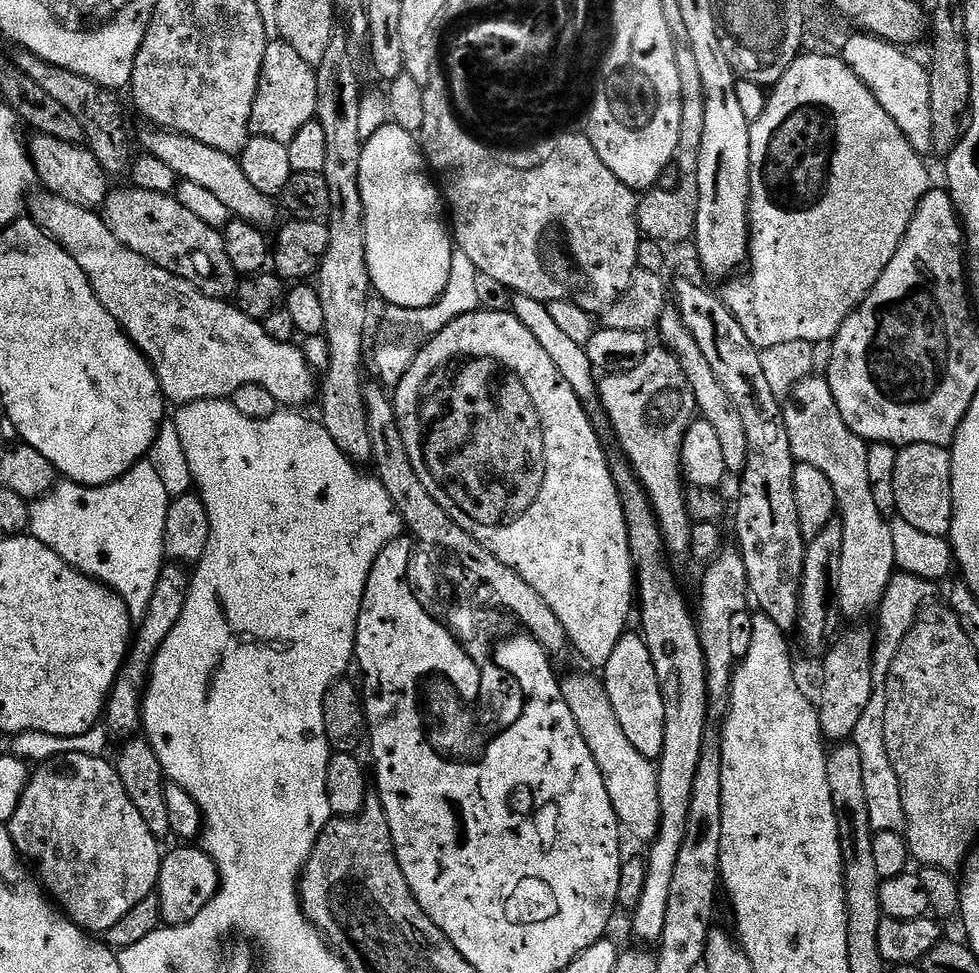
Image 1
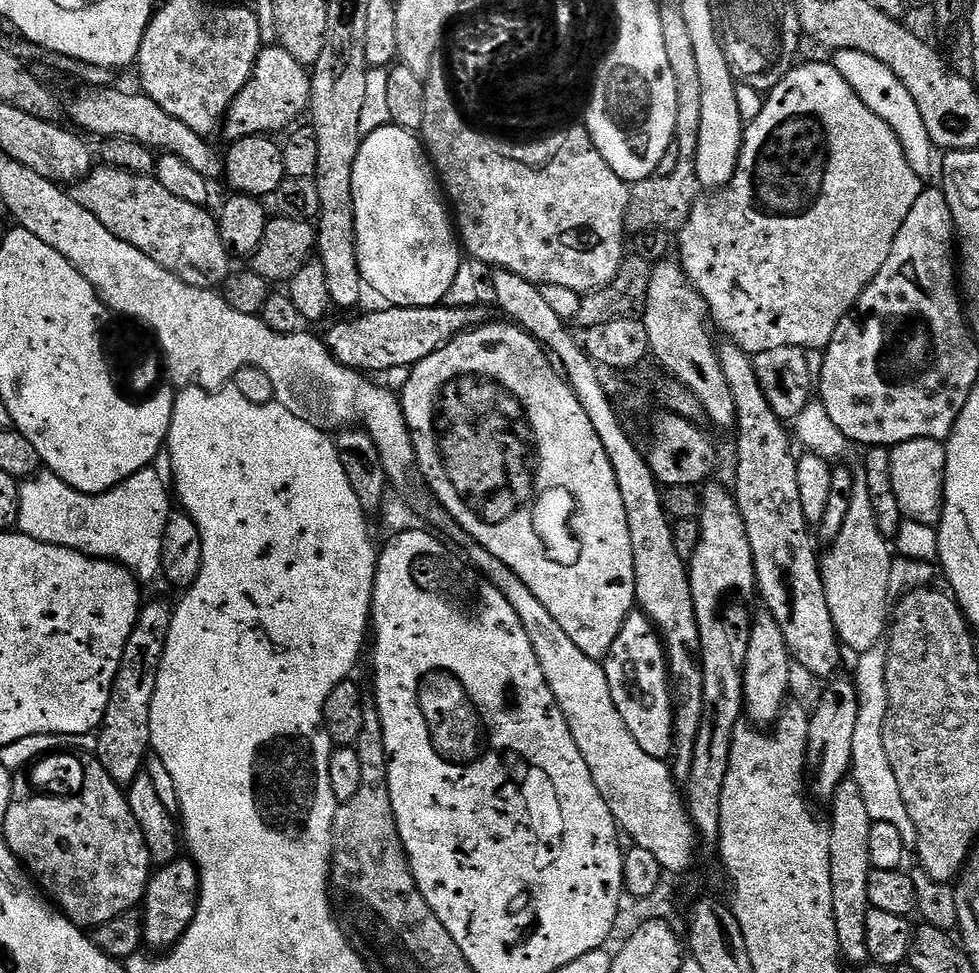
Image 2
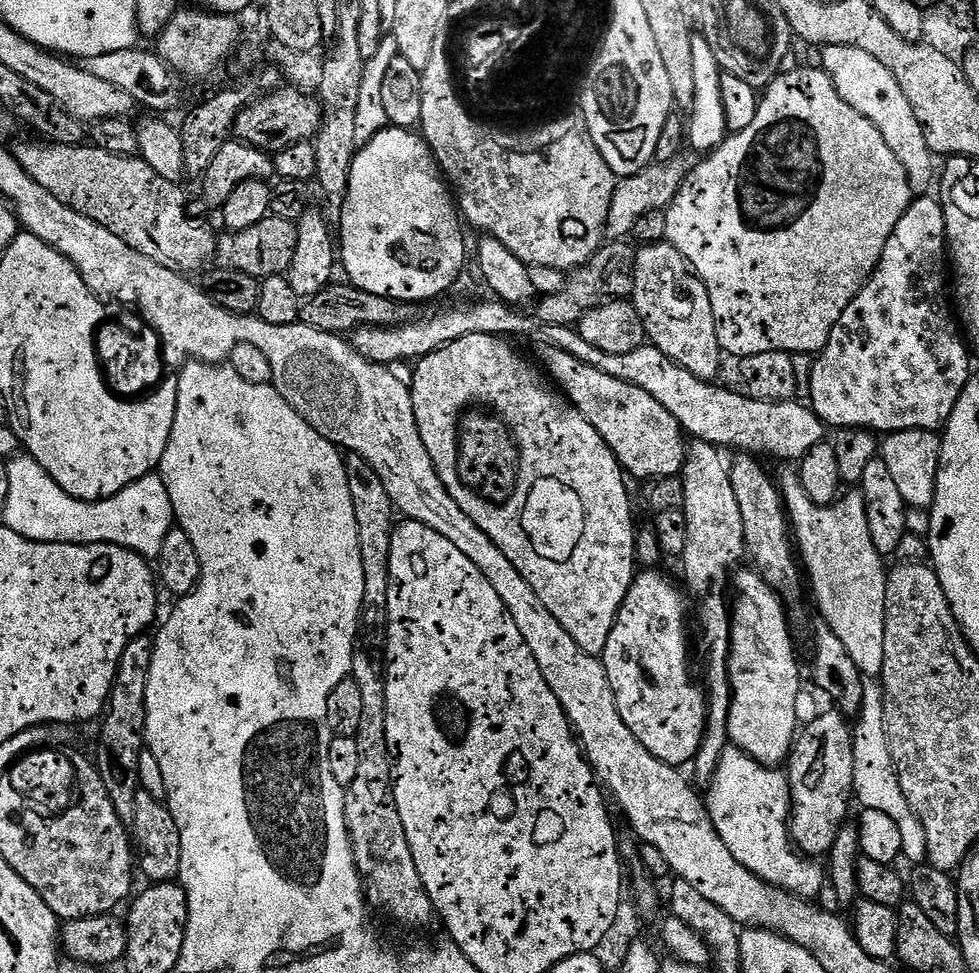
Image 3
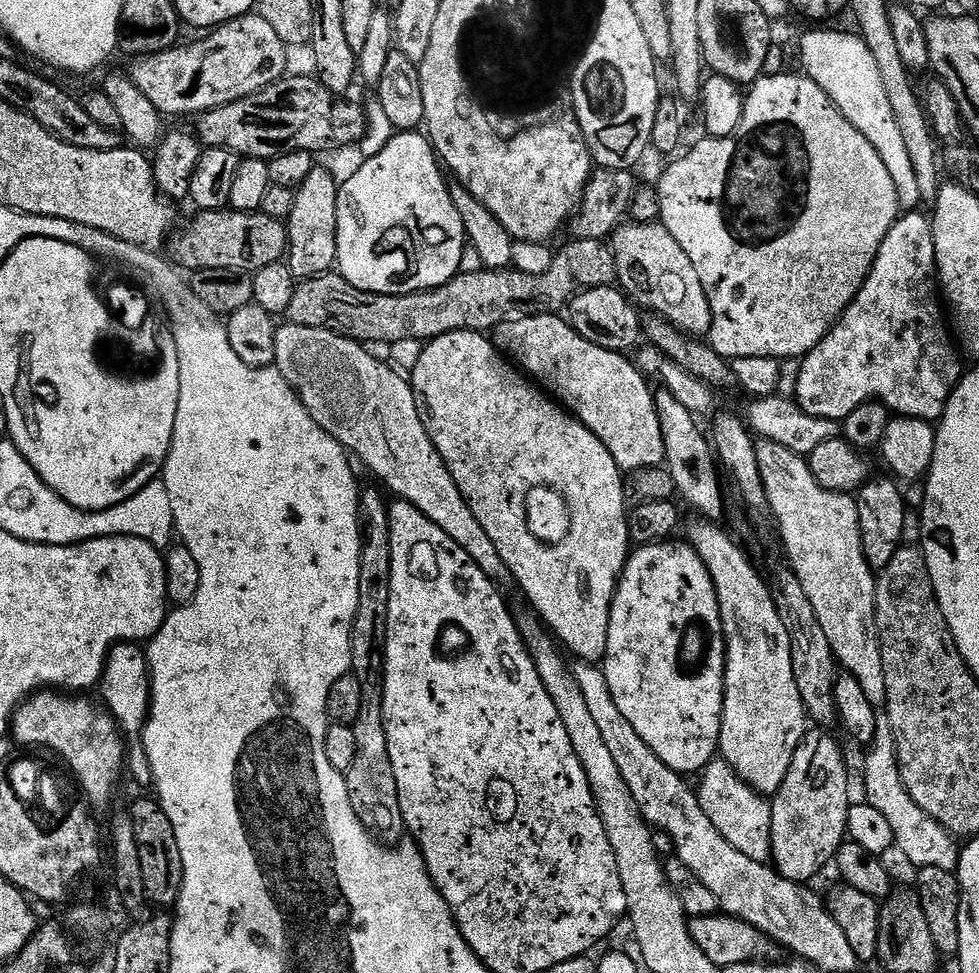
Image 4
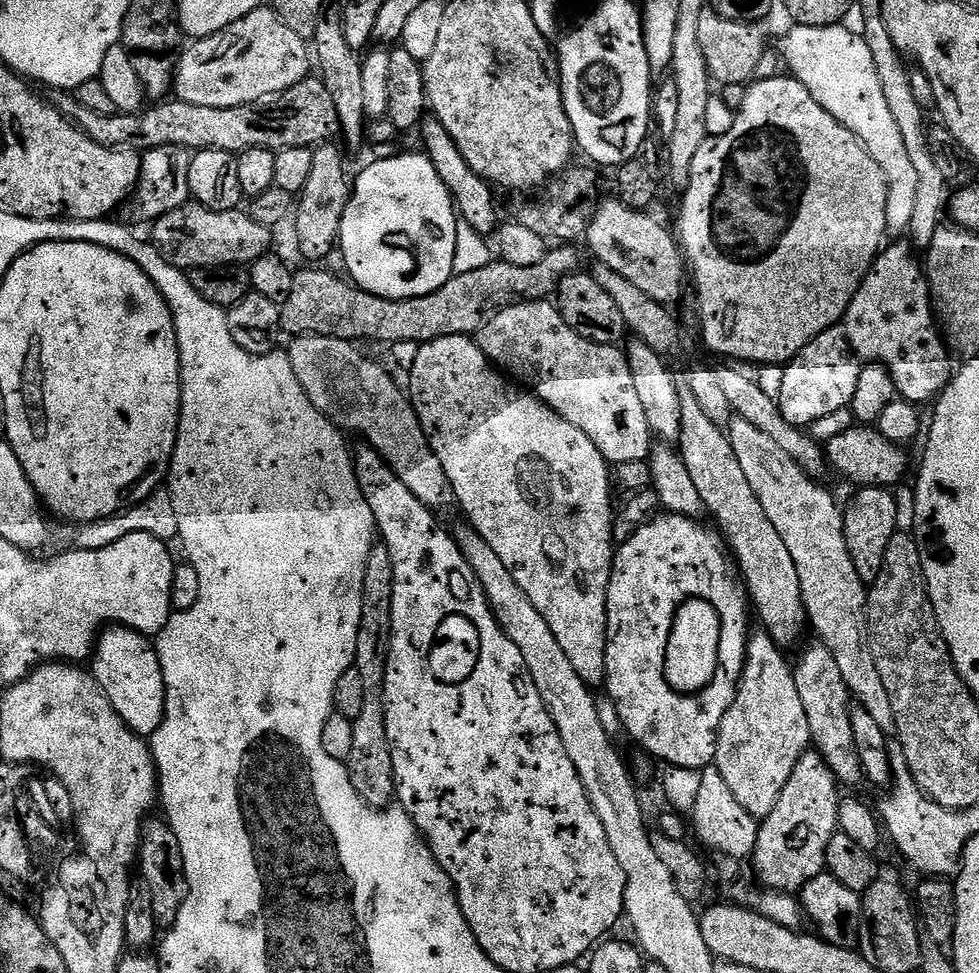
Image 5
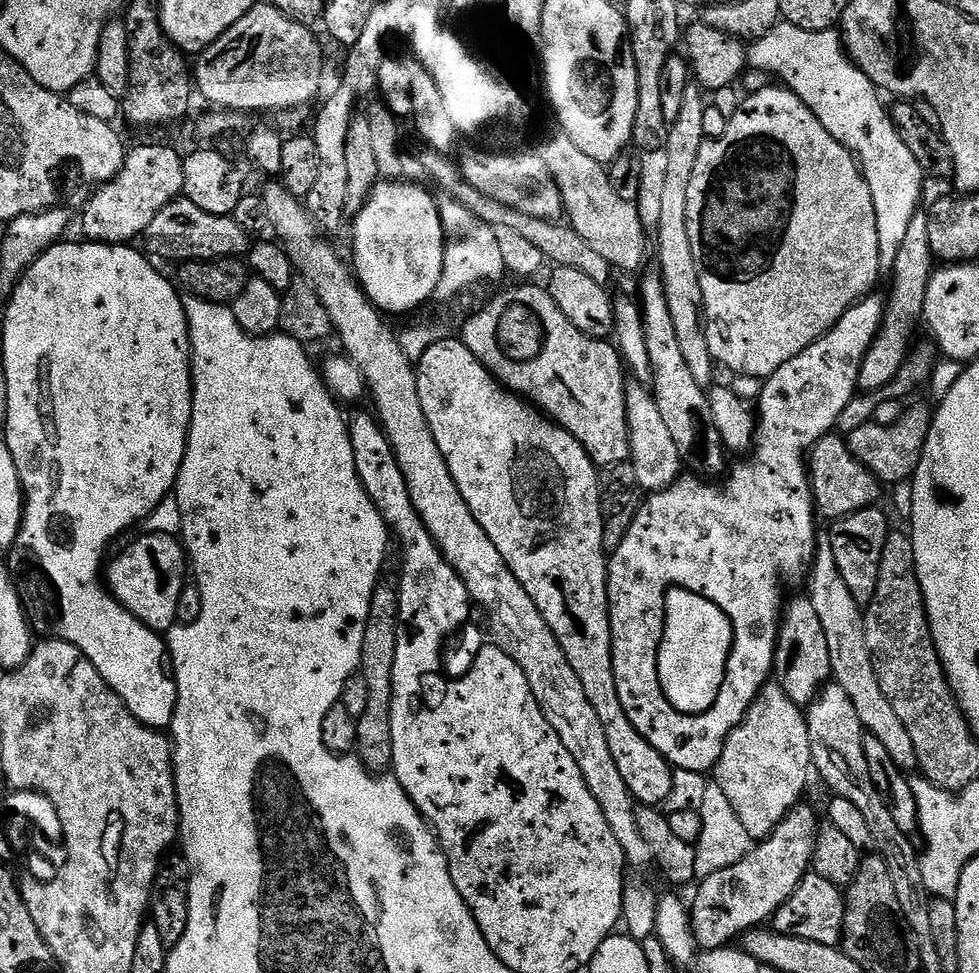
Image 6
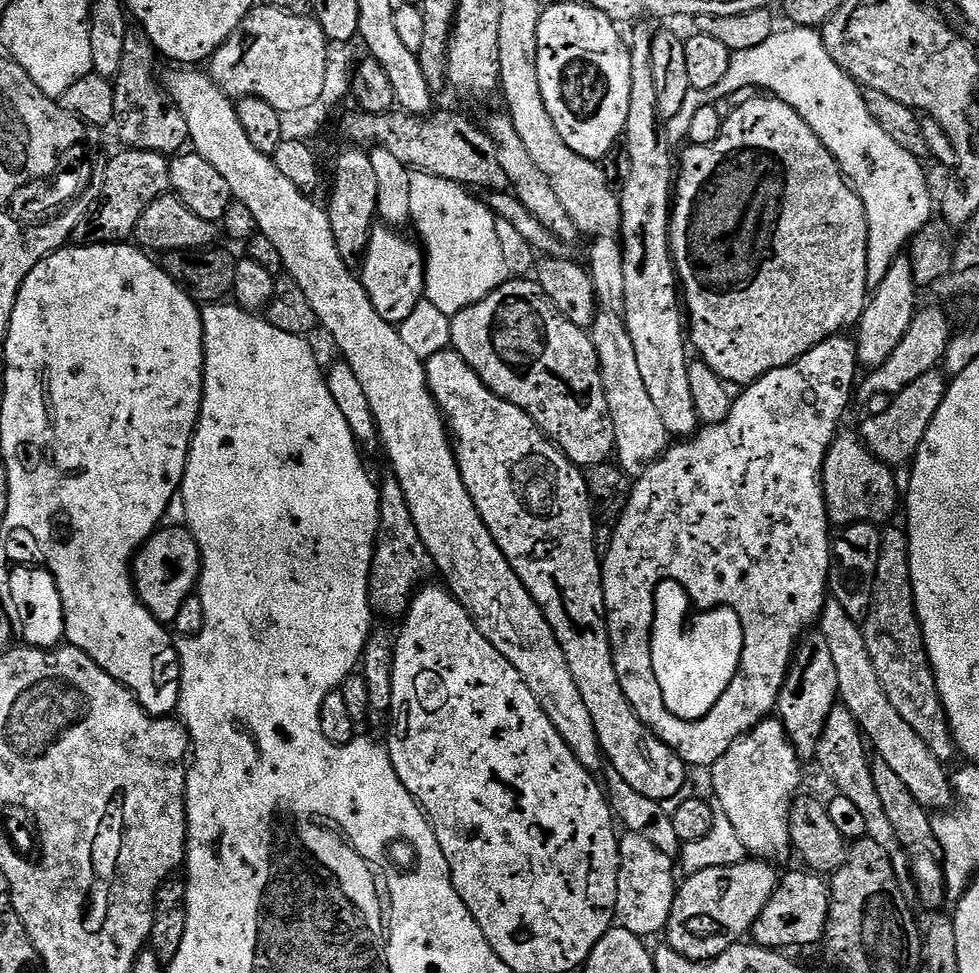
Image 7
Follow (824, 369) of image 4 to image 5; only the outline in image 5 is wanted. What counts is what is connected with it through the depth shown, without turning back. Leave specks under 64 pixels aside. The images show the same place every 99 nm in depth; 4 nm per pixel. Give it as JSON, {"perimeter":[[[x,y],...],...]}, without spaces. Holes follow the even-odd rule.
{"perimeter":[[[908,242],[890,244],[872,263],[872,269],[864,276],[860,289],[856,291],[850,306],[845,310],[843,320],[826,329],[821,336],[815,336],[801,350],[800,355],[783,369],[785,372],[780,380],[778,403],[786,422],[790,422],[794,427],[804,430],[830,414],[845,411],[858,390],[858,380],[865,366],[877,362],[885,365],[888,373],[894,378],[899,399],[915,406],[928,403],[931,405],[952,383],[953,357],[950,355],[950,349],[938,323],[937,313],[934,311],[932,286],[928,282],[921,261],[920,264],[916,261],[917,249]]]}

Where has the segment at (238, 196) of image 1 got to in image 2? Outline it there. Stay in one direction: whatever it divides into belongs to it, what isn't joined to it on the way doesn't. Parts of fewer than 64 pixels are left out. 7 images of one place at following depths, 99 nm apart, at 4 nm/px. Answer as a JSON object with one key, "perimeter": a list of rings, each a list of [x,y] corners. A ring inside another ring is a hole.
{"perimeter":[[[92,86],[87,89],[85,96],[76,96],[72,101],[67,101],[66,116],[73,120],[81,133],[93,132],[96,138],[109,136],[122,136],[134,142],[142,142],[142,146],[155,150],[160,154],[180,156],[190,170],[198,170],[208,181],[219,181],[222,176],[222,156],[218,151],[208,145],[205,137],[198,135],[186,122],[178,122],[178,118],[166,114],[158,102],[150,97],[136,92],[123,92],[117,86]]]}

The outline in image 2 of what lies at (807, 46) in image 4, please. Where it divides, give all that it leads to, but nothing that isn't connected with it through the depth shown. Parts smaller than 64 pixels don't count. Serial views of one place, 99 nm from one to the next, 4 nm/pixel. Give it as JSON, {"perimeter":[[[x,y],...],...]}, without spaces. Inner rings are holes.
{"perimeter":[[[842,50],[835,53],[834,63],[838,74],[842,74],[846,82],[850,82],[854,94],[858,94],[858,98],[862,98],[862,102],[866,102],[866,106],[870,106],[870,110],[874,110],[874,114],[878,114],[878,118],[882,118],[886,126],[894,130],[898,142],[902,142],[902,150],[910,166],[921,178],[928,178],[932,172],[932,152],[934,153],[930,133],[926,130],[921,111],[918,110],[918,102],[914,102],[910,90],[906,90],[894,70],[890,70],[890,66],[886,66],[878,58],[872,58],[870,54],[858,50]]]}

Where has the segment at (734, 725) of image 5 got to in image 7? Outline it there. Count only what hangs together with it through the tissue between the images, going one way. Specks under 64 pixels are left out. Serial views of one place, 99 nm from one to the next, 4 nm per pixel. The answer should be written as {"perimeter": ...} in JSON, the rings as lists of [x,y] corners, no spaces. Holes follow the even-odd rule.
{"perimeter":[[[779,718],[754,724],[748,732],[736,736],[734,746],[724,748],[715,757],[710,769],[715,803],[730,818],[749,857],[777,862],[793,851],[788,812],[801,791],[800,767],[800,755],[789,742],[784,722]]]}

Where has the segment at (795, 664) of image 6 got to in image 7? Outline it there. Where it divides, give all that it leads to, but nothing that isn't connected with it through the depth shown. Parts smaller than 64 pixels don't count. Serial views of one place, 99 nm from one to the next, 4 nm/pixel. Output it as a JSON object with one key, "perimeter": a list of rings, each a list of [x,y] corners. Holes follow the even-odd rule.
{"perimeter":[[[813,631],[796,646],[796,655],[788,667],[778,705],[779,719],[783,720],[788,740],[801,761],[808,762],[808,759],[811,761],[815,757],[824,723],[826,718],[830,718],[830,710],[838,707],[839,695],[838,670],[834,667],[834,658],[830,658],[830,645],[820,631]]]}

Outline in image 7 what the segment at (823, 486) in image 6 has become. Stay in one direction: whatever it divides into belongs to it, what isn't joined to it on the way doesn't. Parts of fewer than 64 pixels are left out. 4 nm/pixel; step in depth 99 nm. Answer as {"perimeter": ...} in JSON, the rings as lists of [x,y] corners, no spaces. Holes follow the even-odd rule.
{"perimeter":[[[837,431],[824,463],[824,500],[827,502],[829,523],[835,527],[887,523],[886,520],[893,516],[900,499],[895,473],[868,451],[859,431],[844,431]]]}

